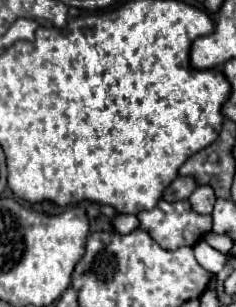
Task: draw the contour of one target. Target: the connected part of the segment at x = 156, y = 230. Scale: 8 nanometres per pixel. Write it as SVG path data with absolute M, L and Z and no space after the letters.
M161 199L155 209L141 211L137 217L141 229L165 249L195 245L201 239L201 233L211 231L211 215L197 215L189 207L189 201L165 203Z

